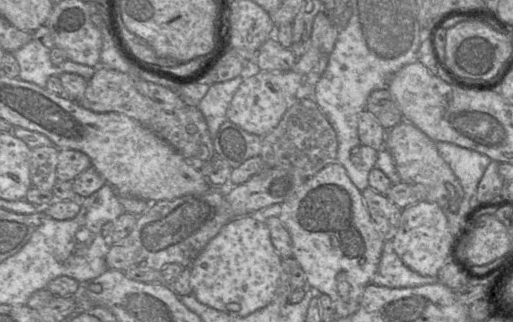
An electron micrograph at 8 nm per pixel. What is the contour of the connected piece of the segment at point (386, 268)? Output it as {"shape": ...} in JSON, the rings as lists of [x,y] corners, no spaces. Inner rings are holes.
{"shape":[[[384,241],[381,259],[371,283],[388,288],[410,288],[437,281],[437,276],[423,276],[409,269],[397,255],[393,242]]]}

